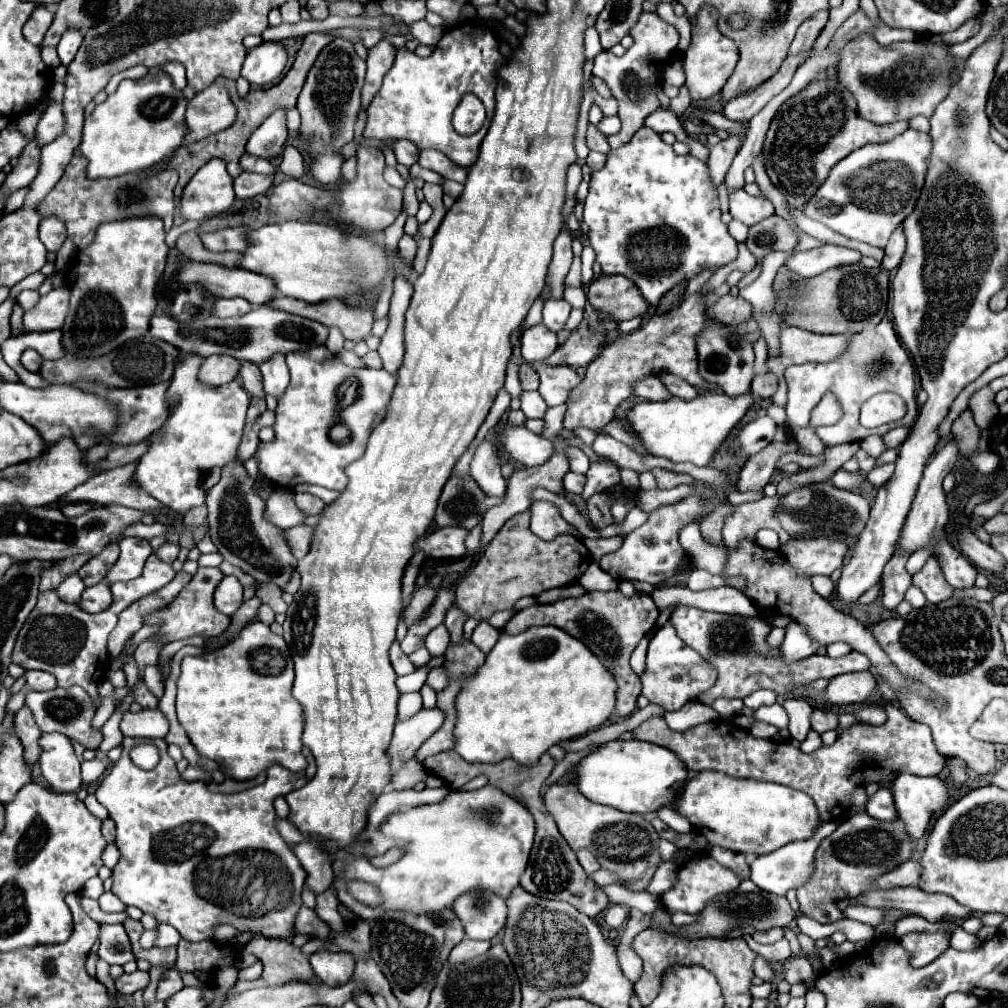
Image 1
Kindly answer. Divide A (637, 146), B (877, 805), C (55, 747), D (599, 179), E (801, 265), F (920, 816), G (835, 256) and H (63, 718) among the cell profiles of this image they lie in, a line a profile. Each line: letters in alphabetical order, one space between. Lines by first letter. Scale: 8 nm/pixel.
A D
B
C
E G
F
H

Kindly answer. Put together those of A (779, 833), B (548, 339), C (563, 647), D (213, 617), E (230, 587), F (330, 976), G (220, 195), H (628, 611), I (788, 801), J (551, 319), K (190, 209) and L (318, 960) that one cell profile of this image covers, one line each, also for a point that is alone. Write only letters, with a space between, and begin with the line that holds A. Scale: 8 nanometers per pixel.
A I
B
C
D
E
F L
G K
H
J

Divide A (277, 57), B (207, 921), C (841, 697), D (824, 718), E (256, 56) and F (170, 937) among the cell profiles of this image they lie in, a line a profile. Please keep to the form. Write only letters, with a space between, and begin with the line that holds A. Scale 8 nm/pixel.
A E
B
C
D
F

